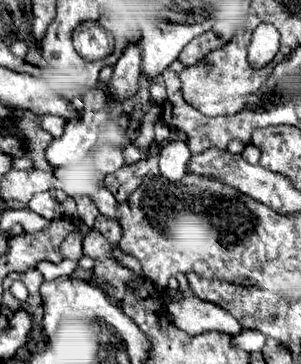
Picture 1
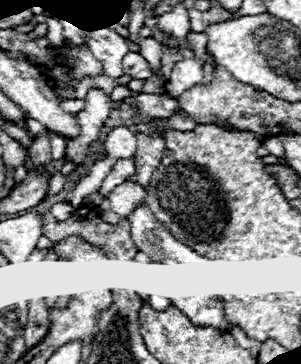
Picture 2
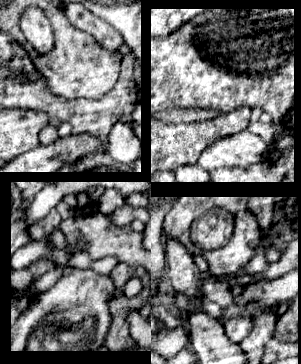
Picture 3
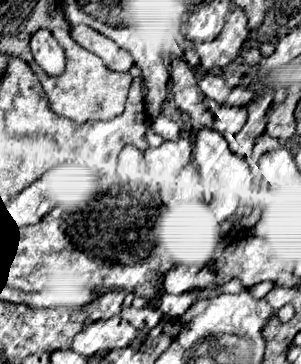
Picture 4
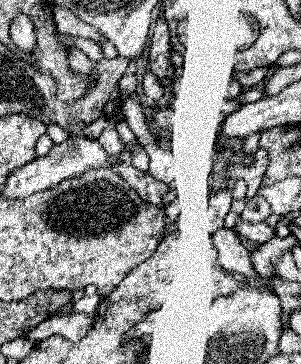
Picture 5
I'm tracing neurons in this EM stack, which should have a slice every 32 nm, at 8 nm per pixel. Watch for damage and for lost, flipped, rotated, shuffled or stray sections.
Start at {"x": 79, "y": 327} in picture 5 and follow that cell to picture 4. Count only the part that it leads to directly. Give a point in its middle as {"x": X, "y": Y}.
{"x": 112, "y": 334}

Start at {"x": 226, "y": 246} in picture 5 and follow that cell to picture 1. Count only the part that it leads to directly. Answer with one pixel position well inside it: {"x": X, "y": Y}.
{"x": 72, "y": 248}

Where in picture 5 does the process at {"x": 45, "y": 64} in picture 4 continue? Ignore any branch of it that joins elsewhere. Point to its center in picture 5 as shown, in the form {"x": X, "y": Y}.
{"x": 22, "y": 31}

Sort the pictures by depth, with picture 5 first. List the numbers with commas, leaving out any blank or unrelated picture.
5, 2, 1, 3, 4

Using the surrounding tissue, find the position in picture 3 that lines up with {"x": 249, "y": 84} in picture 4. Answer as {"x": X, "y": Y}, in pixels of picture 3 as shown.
{"x": 259, "y": 292}

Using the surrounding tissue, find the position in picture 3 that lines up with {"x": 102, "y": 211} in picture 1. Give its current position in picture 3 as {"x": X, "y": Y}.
{"x": 50, "y": 206}

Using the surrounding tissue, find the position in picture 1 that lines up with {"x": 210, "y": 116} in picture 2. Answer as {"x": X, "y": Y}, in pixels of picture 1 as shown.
{"x": 117, "y": 251}

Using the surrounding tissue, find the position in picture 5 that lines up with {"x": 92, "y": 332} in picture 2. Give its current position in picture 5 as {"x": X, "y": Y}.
{"x": 37, "y": 71}

